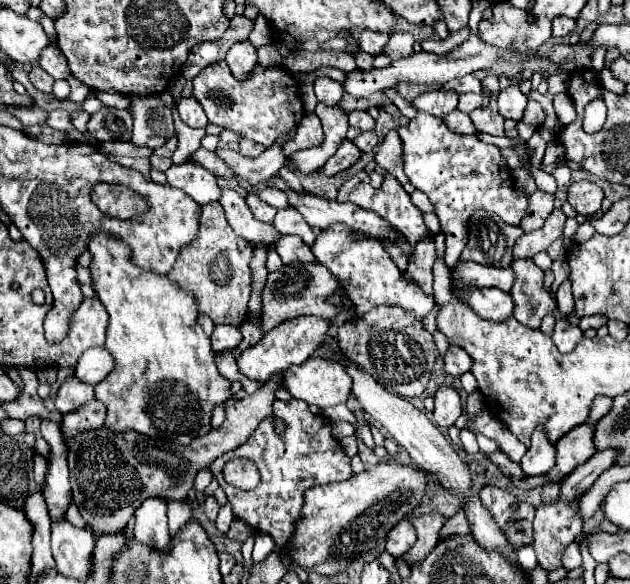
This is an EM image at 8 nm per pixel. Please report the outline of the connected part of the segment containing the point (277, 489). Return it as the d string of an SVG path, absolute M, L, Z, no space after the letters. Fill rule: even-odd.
M275 401L273 403L273 415L265 417L261 425L255 429L253 437L245 441L245 445L237 447L233 453L225 453L225 457L217 457L209 465L213 477L219 481L223 491L227 493L227 499L231 503L231 509L237 519L243 519L253 529L261 529L273 537L277 547L283 547L287 539L293 533L295 521L301 515L303 507L303 493L313 485L327 485L333 481L345 481L353 475L349 457L345 455L343 447L331 433L331 421L323 415L313 415L309 411L309 405L305 401ZM275 419L283 419L287 429L285 433L275 433ZM231 457L247 457L251 459L259 473L261 483L253 491L235 489L223 479L223 465Z

